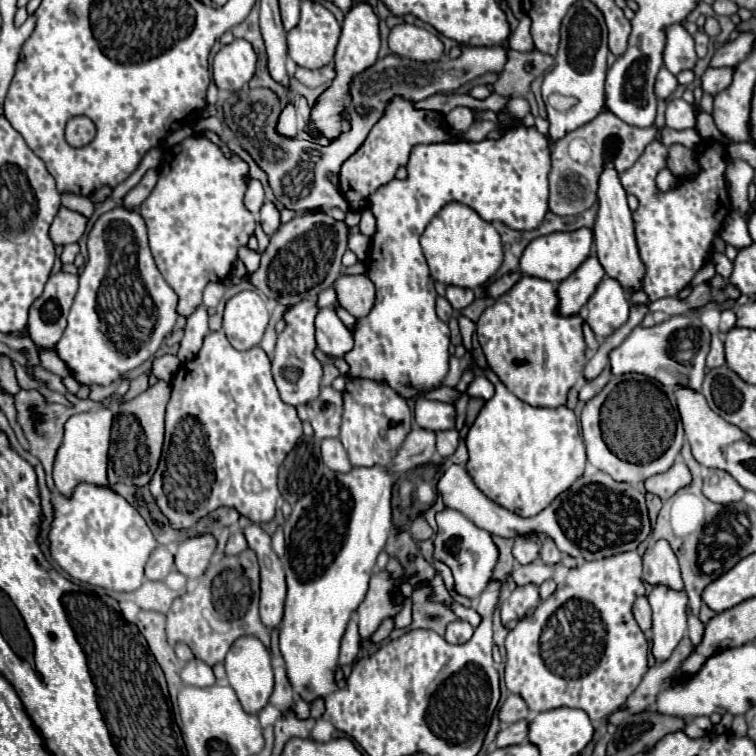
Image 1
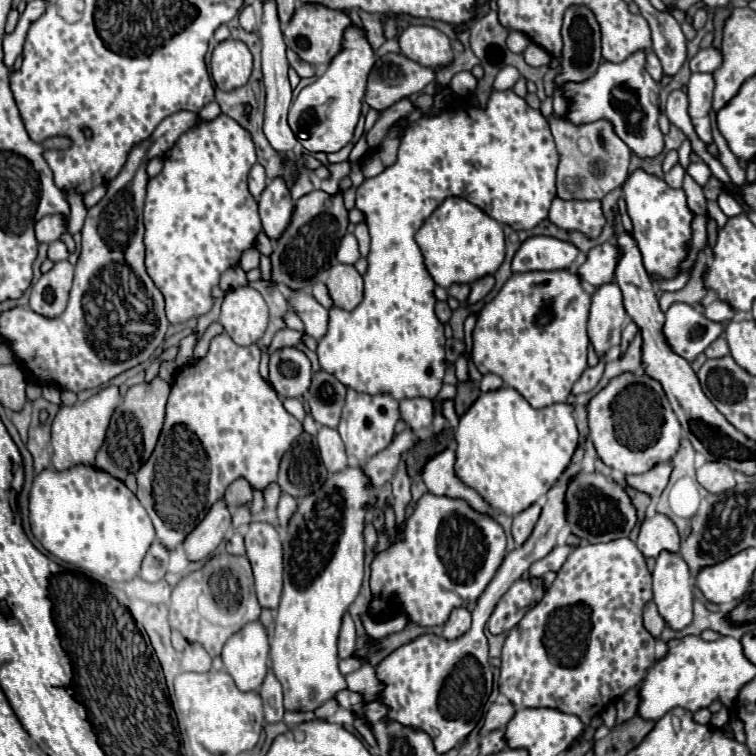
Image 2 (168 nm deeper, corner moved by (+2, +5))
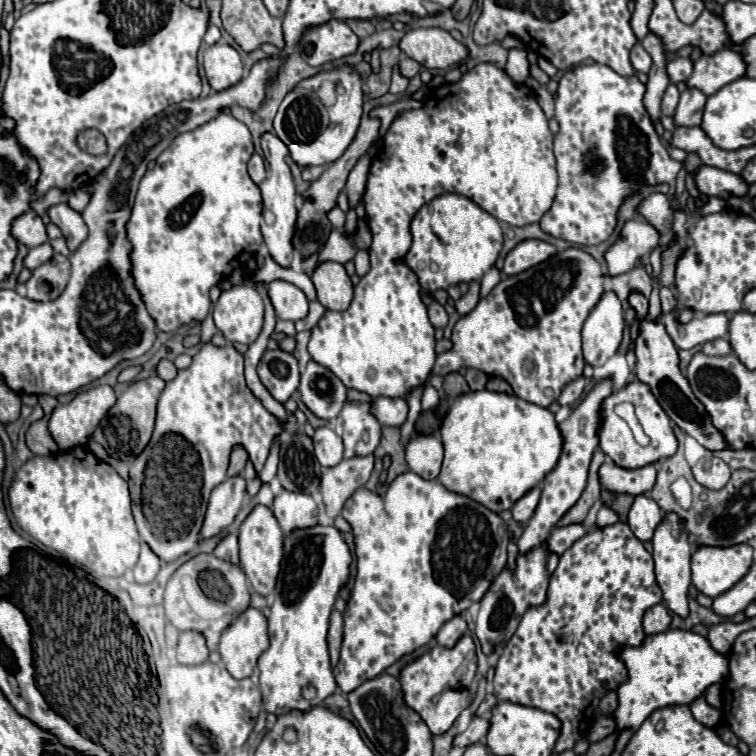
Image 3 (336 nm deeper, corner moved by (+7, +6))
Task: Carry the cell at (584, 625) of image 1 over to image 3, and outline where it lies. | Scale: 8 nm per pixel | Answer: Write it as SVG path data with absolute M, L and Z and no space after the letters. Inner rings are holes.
M618 522L616 526L598 528L592 534L576 540L558 562L558 568L550 576L546 602L532 606L520 620L516 632L506 642L504 652L496 664L494 696L502 702L516 702L532 706L544 712L552 712L562 722L562 732L556 742L556 752L570 750L588 730L598 702L612 690L618 690L628 678L626 664L620 658L620 650L640 646L646 638L642 630L644 612L662 602L662 591L654 580L654 562L644 544L632 534L632 530Z

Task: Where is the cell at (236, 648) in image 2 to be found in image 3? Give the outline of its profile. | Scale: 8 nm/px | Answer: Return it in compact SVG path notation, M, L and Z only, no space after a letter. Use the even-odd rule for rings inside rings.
M248 608L220 638L220 656L226 670L236 678L250 678L260 654L268 648L268 626L260 610Z

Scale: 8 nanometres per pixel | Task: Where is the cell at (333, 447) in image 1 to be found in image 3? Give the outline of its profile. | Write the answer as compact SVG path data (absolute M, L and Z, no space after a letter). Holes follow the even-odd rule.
M316 428L314 434L314 448L316 448L316 458L324 468L332 468L342 460L342 442L340 436L328 428Z

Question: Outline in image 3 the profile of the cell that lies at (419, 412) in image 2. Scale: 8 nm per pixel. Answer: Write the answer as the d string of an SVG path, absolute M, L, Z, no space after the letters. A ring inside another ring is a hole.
M374 398L376 418L386 426L402 426L408 418L408 404L404 398Z

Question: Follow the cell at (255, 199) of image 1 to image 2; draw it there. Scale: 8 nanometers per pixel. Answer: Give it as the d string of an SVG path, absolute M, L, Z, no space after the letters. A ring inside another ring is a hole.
M255 163L255 165L253 165L253 169L251 169L251 173L249 173L249 191L253 193L253 197L255 197L255 199L259 199L261 191L265 189L265 185L267 185L265 169L263 169L263 165Z

